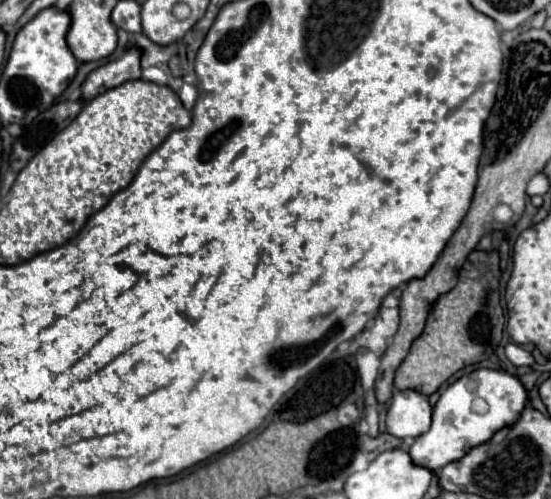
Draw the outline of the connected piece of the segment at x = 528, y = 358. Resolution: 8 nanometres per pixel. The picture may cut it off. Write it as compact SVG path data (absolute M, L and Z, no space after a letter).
M509 342L509 344L505 346L505 354L507 354L507 358L509 358L515 366L531 366L531 364L535 362L533 354L527 352L523 346L519 346L519 344L515 344L515 342Z

